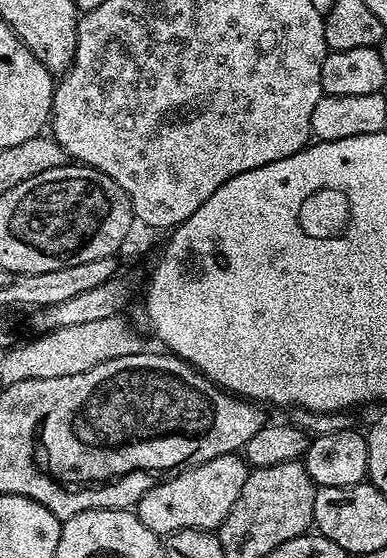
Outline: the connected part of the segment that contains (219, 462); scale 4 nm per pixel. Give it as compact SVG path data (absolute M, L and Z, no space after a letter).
M237 453L219 455L201 465L182 468L170 476L173 477L170 481L161 481L149 490L145 489L136 503L135 512L139 520L158 535L184 529L216 530L223 519L227 519L231 507L235 507L235 499L239 499L250 472L244 456Z

